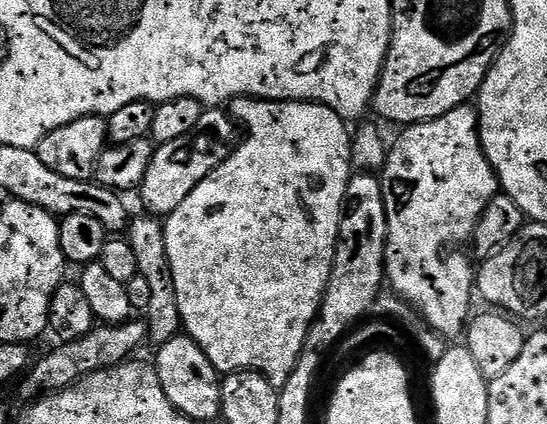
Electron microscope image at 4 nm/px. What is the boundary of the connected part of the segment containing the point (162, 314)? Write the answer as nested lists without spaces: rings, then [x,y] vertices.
[[[151,214],[133,215],[126,229],[126,238],[134,250],[140,276],[150,286],[150,306],[146,313],[148,340],[159,346],[170,342],[170,338],[181,335],[182,325],[178,310],[178,294],[174,290],[174,274],[170,270],[170,258],[166,254],[164,220]]]

